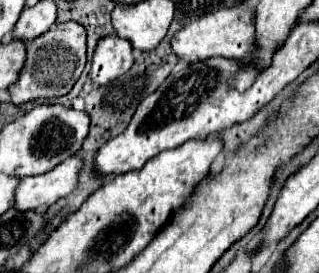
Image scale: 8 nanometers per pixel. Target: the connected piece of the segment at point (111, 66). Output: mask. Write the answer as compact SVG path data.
M108 35L96 45L90 77L96 85L104 85L128 71L132 63L132 45L126 39L120 39L118 35Z

